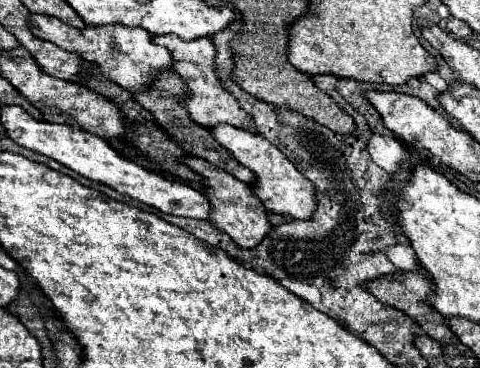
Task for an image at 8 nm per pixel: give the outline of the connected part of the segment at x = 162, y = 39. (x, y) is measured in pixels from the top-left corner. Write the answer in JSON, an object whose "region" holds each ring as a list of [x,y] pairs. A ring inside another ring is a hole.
{"region":[[[152,36],[152,42],[168,48],[168,52],[172,54],[172,70],[182,78],[182,82],[188,88],[188,94],[184,96],[182,104],[186,106],[190,118],[196,124],[206,126],[206,128],[216,126],[216,124],[230,124],[230,126],[238,126],[244,130],[254,128],[254,124],[246,116],[246,112],[242,112],[242,108],[238,108],[238,102],[220,84],[220,80],[214,72],[216,50],[210,40],[182,40],[180,36]]]}

